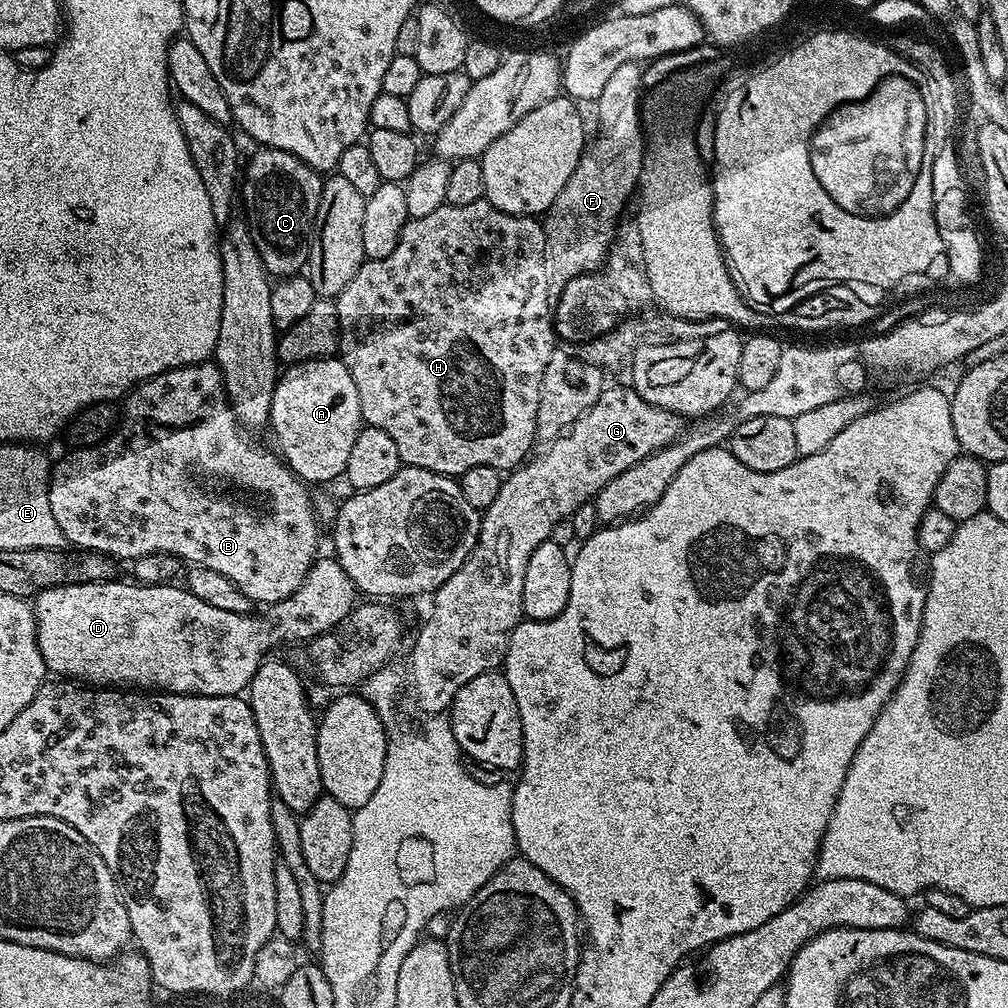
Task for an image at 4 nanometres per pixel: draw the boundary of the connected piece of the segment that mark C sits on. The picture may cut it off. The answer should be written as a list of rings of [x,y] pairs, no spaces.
[[[263,146],[255,150],[257,152],[249,158],[248,165],[245,163],[242,168],[242,196],[244,192],[244,208],[248,211],[248,216],[246,215],[248,232],[254,238],[254,246],[269,277],[295,276],[303,273],[308,263],[314,229],[318,224],[316,211],[322,198],[324,180],[321,173],[315,172],[306,162],[302,162],[286,150]]]

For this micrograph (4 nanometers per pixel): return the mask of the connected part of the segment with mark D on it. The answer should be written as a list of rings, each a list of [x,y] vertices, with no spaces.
[[[319,557],[312,564],[310,571],[307,572],[302,586],[295,591],[294,595],[287,596],[284,600],[271,605],[263,612],[264,620],[257,614],[241,614],[230,610],[218,610],[218,606],[206,606],[206,602],[194,598],[187,587],[180,586],[175,588],[175,583],[167,584],[138,584],[127,582],[123,584],[123,579],[104,580],[100,584],[59,584],[53,588],[43,588],[34,597],[34,607],[36,610],[36,637],[38,638],[38,650],[42,650],[44,664],[49,673],[55,674],[60,678],[71,678],[76,682],[83,682],[88,686],[123,686],[128,690],[159,690],[161,692],[177,692],[179,696],[239,696],[252,683],[254,674],[264,663],[268,652],[272,648],[284,642],[310,642],[314,637],[321,636],[332,628],[336,628],[341,621],[345,620],[349,613],[354,609],[358,593],[353,583],[350,582],[349,575],[342,570],[342,566],[335,560],[335,557]]]

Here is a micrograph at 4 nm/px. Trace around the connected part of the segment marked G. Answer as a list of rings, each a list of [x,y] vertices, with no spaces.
[[[608,386],[598,402],[594,402],[592,409],[574,421],[564,435],[551,441],[541,456],[533,455],[504,476],[498,498],[494,498],[494,502],[483,509],[474,550],[458,571],[450,574],[450,578],[446,578],[446,582],[442,582],[442,586],[431,593],[432,609],[412,646],[412,685],[408,692],[418,711],[438,714],[451,709],[452,699],[458,690],[462,690],[462,686],[466,686],[466,682],[470,682],[470,678],[478,678],[478,674],[499,669],[503,665],[510,634],[520,625],[524,616],[522,582],[526,578],[530,554],[534,554],[534,550],[538,550],[538,546],[551,537],[554,526],[560,520],[571,518],[583,503],[594,501],[612,478],[681,439],[680,424],[681,417],[646,402],[635,388]]]

